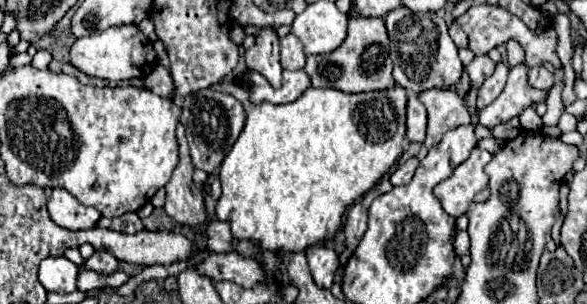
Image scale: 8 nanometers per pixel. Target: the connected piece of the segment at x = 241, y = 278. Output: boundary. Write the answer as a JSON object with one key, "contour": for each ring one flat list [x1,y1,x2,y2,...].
{"contour":[[236,252,230,254,210,254,202,264,196,266,202,274,212,278,214,282,230,280,242,288,254,288,258,284,268,282,264,270,254,258,244,258]]}

